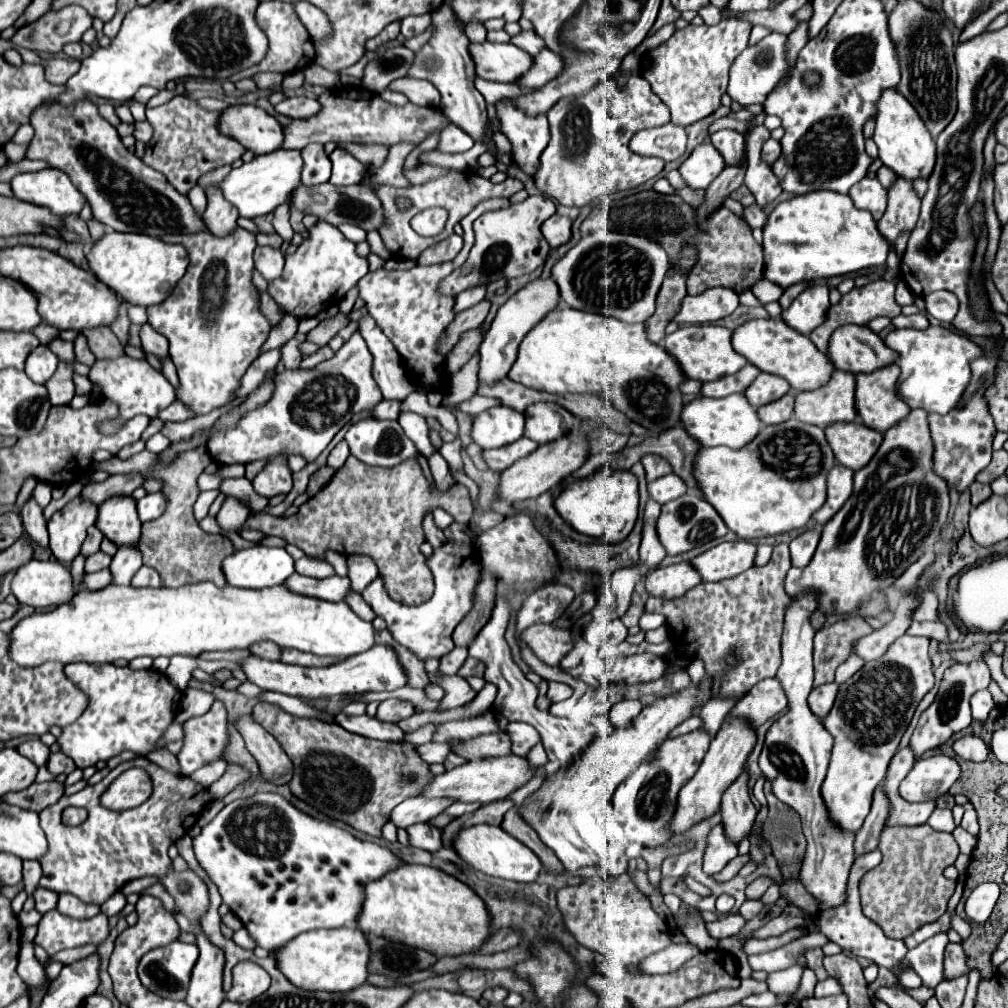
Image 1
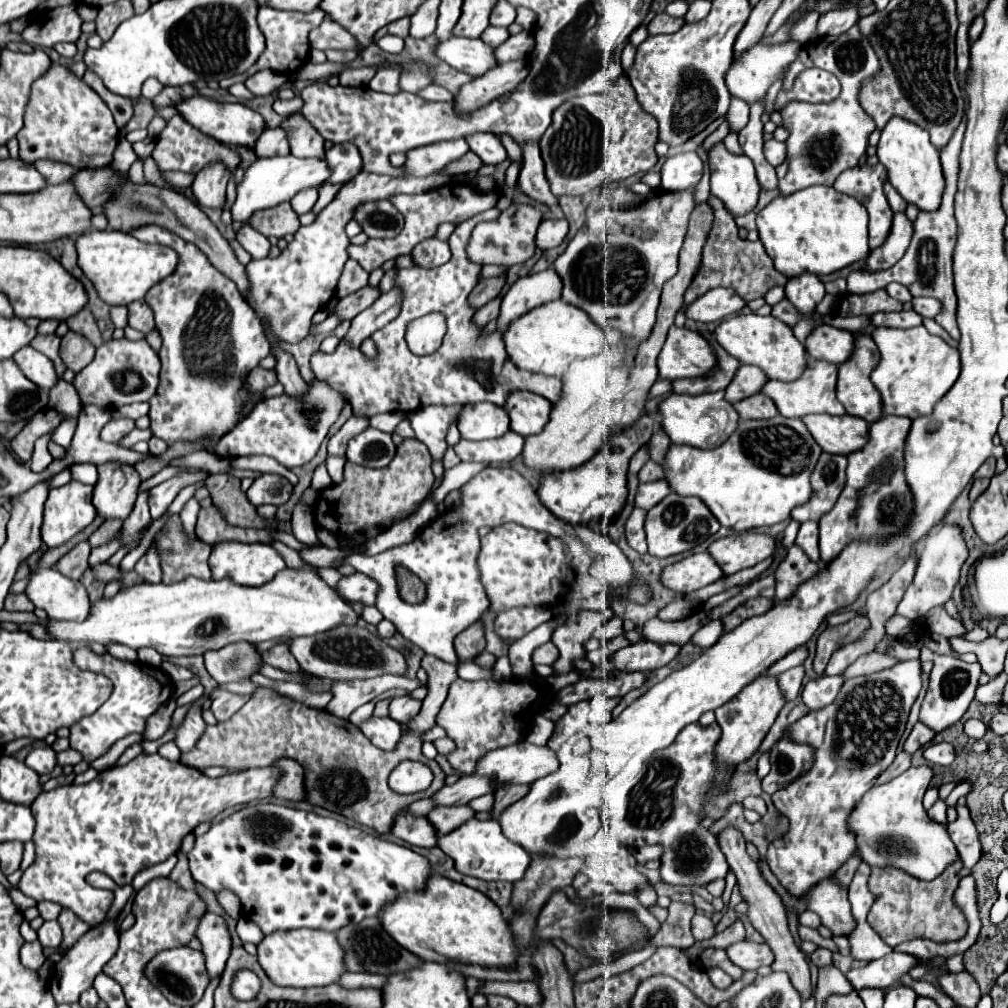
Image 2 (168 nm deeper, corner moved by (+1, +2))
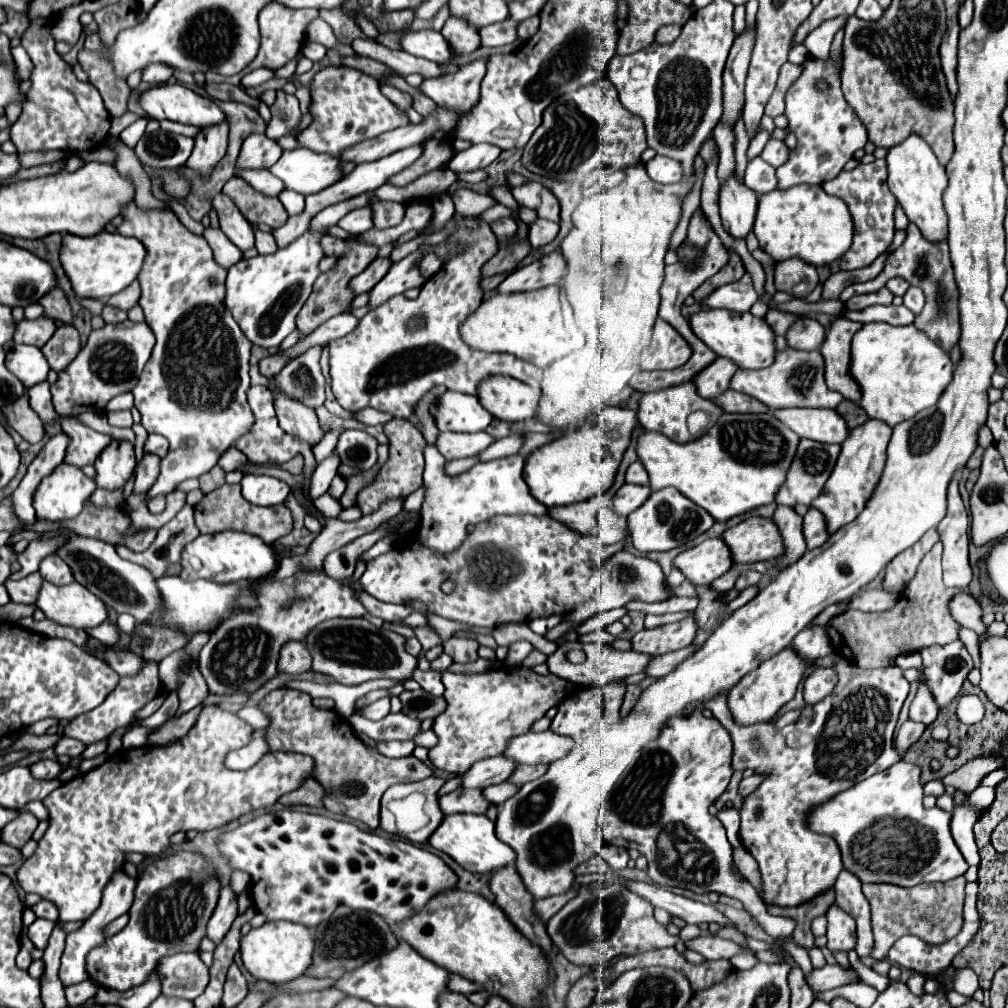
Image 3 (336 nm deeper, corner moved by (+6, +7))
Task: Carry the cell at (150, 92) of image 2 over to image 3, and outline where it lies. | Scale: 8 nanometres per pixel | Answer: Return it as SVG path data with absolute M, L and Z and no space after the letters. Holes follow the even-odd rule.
M150 64L148 68L142 70L142 82L146 82L146 84L164 84L172 74L174 74L174 70L170 66Z

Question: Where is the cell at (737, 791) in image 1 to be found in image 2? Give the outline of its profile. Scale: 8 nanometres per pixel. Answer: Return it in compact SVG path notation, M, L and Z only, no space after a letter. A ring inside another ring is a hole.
M725 829L719 835L719 845L727 857L727 863L731 867L731 871L737 877L737 887L739 893L743 897L743 901L747 903L747 917L751 921L751 925L763 935L765 943L769 945L769 949L773 951L773 963L771 969L773 971L785 971L791 977L793 987L797 989L797 993L801 995L801 1001L807 1001L813 995L813 987L811 987L811 975L809 975L809 965L805 955L801 953L801 949L795 945L793 935L789 933L787 927L787 915L783 909L783 903L779 901L779 895L767 885L767 881L761 877L759 869L757 869L757 861L753 861L747 851L745 851L745 839L737 829Z

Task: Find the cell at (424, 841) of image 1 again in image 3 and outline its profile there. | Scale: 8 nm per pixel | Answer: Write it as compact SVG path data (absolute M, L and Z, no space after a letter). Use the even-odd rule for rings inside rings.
M454 790L446 796L442 796L438 800L440 804L440 810L448 816L448 814L464 814L464 812L470 812L470 814L484 814L486 808L490 806L490 802L486 802L482 798L482 792L480 790Z

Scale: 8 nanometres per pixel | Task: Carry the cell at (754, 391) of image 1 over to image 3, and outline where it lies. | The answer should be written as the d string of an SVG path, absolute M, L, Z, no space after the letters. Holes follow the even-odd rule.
M716 358L708 368L704 368L694 378L698 394L704 398L710 398L710 400L720 396L720 392L726 392L730 388L730 382L732 382L736 370L738 370L738 366L730 364L730 360Z

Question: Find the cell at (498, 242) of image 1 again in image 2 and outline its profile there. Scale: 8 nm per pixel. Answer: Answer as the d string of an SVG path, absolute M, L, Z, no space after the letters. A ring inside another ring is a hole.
M513 203L509 209L505 209L499 215L499 219L479 223L475 227L467 253L469 253L471 261L481 263L481 265L501 263L505 267L511 267L511 265L523 263L535 253L535 233L537 233L539 223L541 223L541 213L535 207Z

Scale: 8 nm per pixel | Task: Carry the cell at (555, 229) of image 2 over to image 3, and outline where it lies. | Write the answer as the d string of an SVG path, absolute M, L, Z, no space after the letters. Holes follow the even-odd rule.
M538 218L536 222L530 224L530 230L528 230L528 240L530 240L530 246L532 248L540 248L548 242L552 242L558 234L558 224L552 222L552 220L542 220Z

